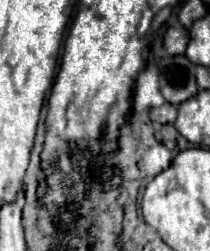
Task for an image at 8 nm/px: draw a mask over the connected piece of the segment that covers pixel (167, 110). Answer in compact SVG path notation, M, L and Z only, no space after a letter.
M164 103L162 107L156 107L150 111L150 119L158 123L174 123L176 115L178 115L178 107L170 103Z

